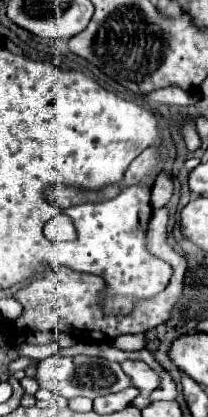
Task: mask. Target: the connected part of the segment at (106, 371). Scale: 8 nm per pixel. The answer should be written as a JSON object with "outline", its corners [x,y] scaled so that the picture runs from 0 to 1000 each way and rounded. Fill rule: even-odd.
{"outline":[[[255,849],[216,863],[197,863],[178,873],[178,897],[168,911],[188,916],[197,930],[226,930],[303,954],[370,954],[370,950],[409,950],[409,954],[466,954],[466,950],[505,950],[534,940],[582,940],[601,935],[630,911],[620,902],[582,887],[582,878],[563,868],[524,868],[505,859],[466,859],[466,854],[293,854],[293,849]]]}

